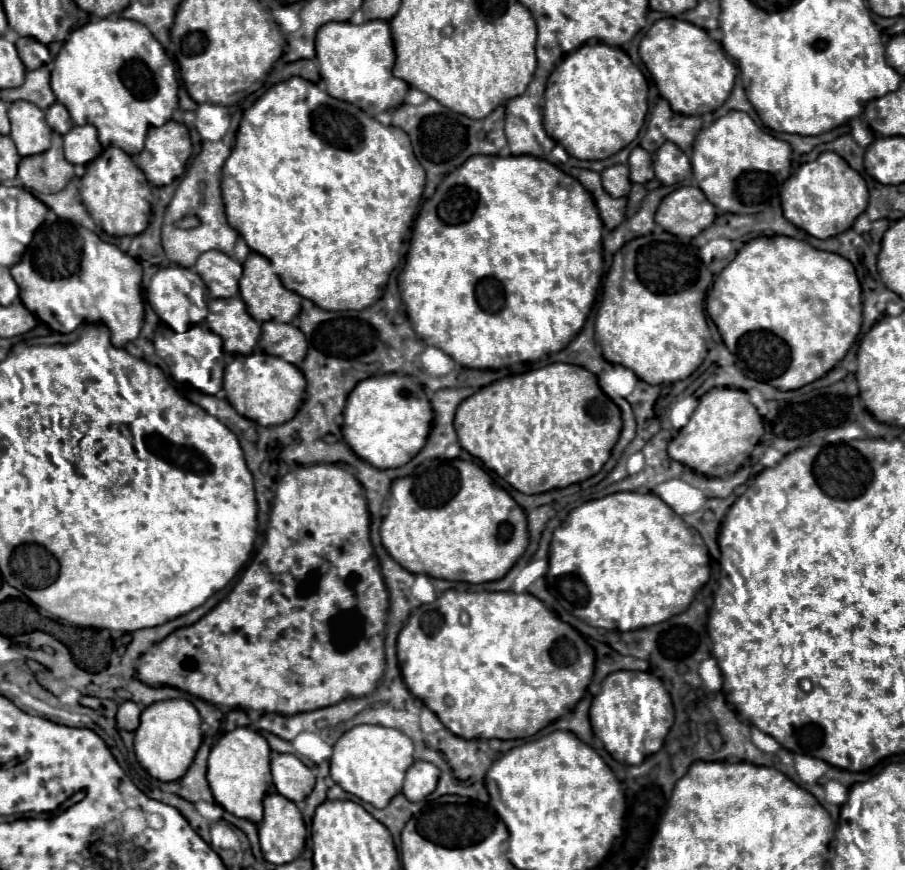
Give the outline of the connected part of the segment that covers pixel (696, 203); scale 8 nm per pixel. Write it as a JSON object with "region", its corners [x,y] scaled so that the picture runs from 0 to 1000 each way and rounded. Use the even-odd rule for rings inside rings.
{"region":[[[759,214],[741,221],[728,234],[724,255],[746,271],[766,274],[790,253],[790,237],[770,214]]]}

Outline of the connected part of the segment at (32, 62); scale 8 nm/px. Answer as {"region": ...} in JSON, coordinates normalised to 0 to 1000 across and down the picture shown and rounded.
{"region":[[[32,41],[21,44],[17,48],[17,53],[19,53],[19,60],[23,62],[23,69],[28,71],[30,80],[39,80],[39,78],[56,71],[52,53],[45,51],[45,48],[41,48],[39,44],[32,44]]]}

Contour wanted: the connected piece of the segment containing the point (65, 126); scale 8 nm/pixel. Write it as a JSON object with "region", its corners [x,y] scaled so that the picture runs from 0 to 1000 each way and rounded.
{"region":[[[61,117],[59,122],[54,122],[50,126],[50,136],[52,136],[52,143],[65,154],[74,154],[81,147],[81,138],[78,138],[74,124],[65,117]]]}

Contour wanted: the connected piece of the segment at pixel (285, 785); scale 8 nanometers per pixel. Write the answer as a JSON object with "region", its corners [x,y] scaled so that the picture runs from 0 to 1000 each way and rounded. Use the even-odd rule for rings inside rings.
{"region":[[[299,864],[299,887],[306,910],[324,922],[337,920],[348,903],[346,887],[324,867]]]}

